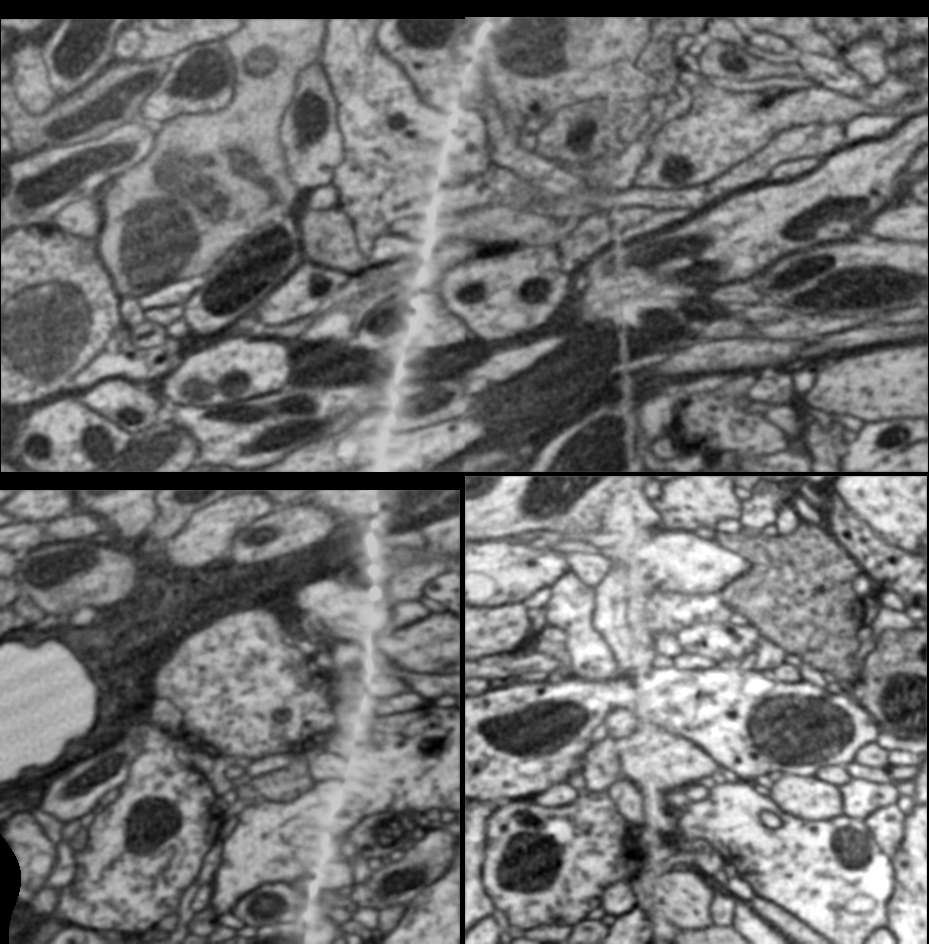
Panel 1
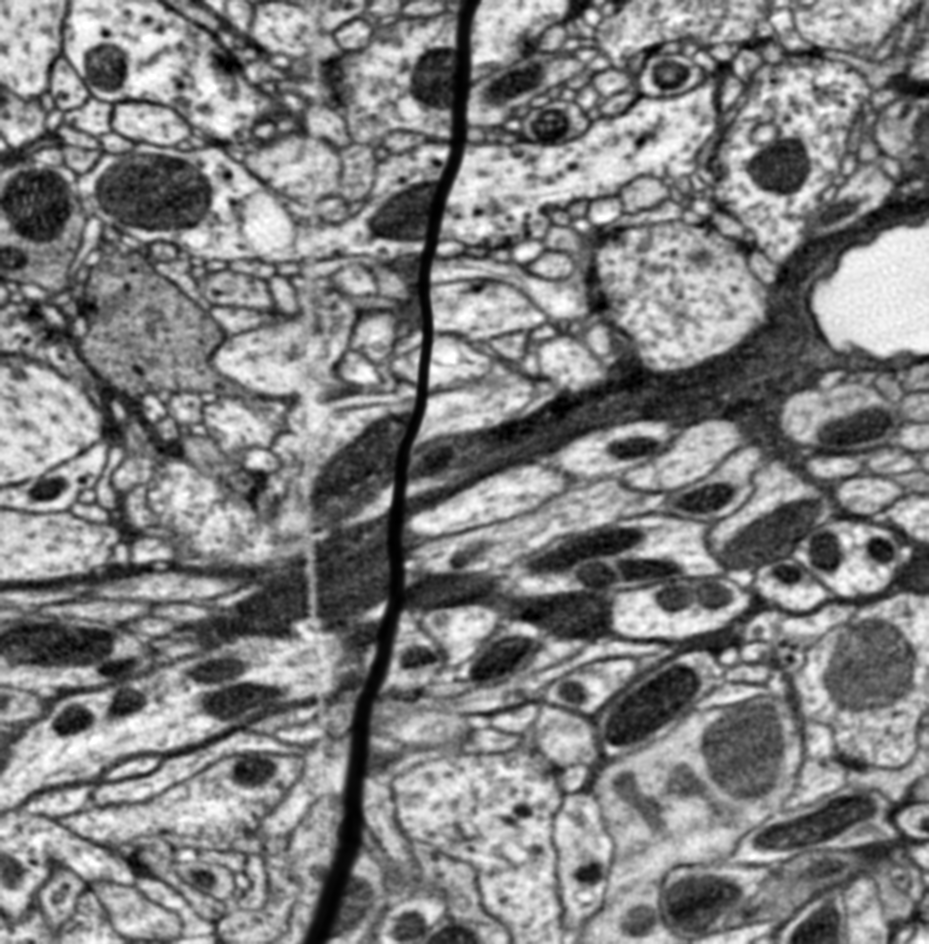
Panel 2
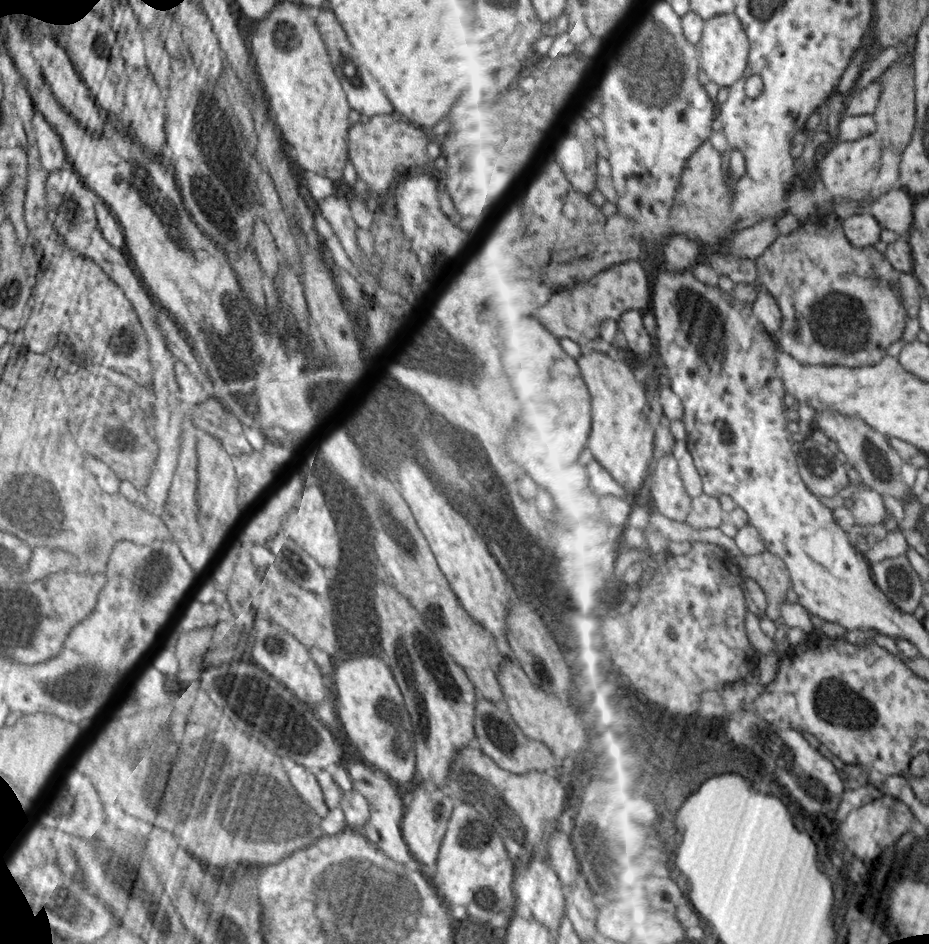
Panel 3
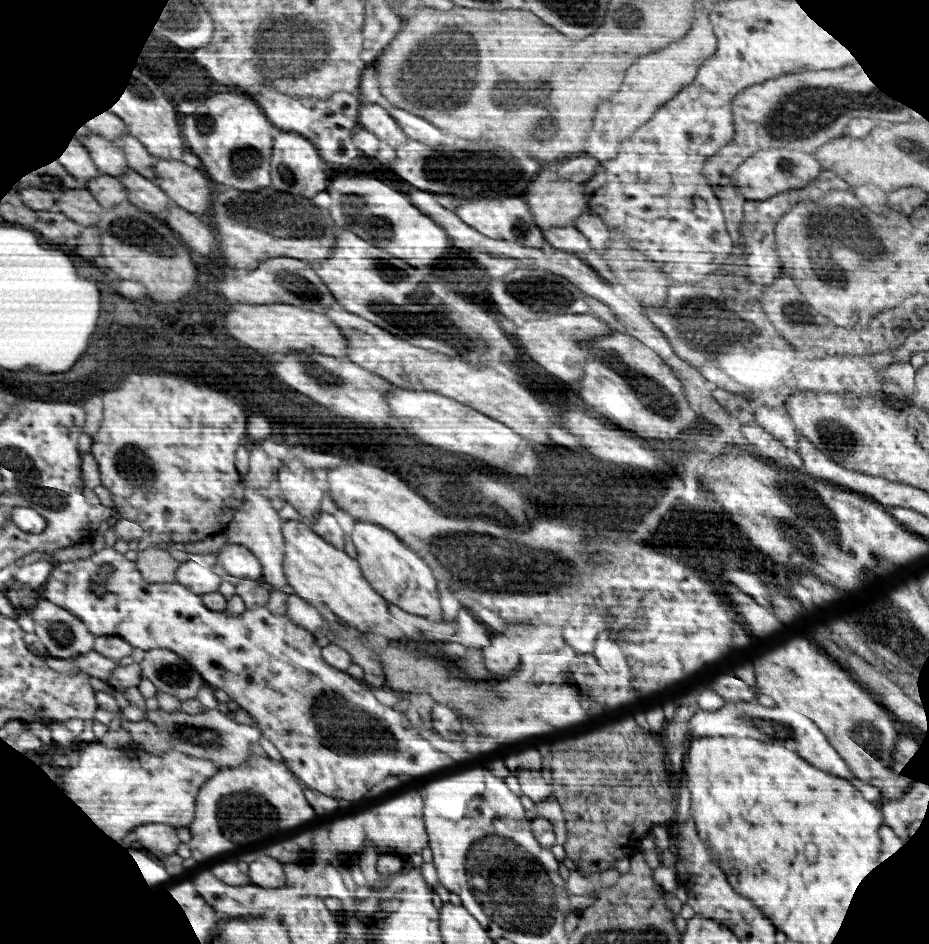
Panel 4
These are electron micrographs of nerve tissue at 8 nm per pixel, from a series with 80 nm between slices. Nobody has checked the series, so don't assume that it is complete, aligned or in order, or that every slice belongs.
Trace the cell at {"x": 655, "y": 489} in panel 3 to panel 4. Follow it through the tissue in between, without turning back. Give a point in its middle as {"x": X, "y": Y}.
{"x": 238, "y": 561}

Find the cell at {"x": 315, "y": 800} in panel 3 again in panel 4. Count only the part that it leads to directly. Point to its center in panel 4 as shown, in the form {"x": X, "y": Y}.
{"x": 414, "y": 126}

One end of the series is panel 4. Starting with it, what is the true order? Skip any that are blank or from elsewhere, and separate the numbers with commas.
4, 2, 1, 3

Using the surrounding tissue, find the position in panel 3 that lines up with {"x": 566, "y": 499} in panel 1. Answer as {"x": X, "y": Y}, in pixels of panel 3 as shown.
{"x": 466, "y": 349}

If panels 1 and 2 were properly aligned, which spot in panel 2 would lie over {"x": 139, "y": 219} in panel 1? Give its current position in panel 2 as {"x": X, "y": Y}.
{"x": 766, "y": 769}

